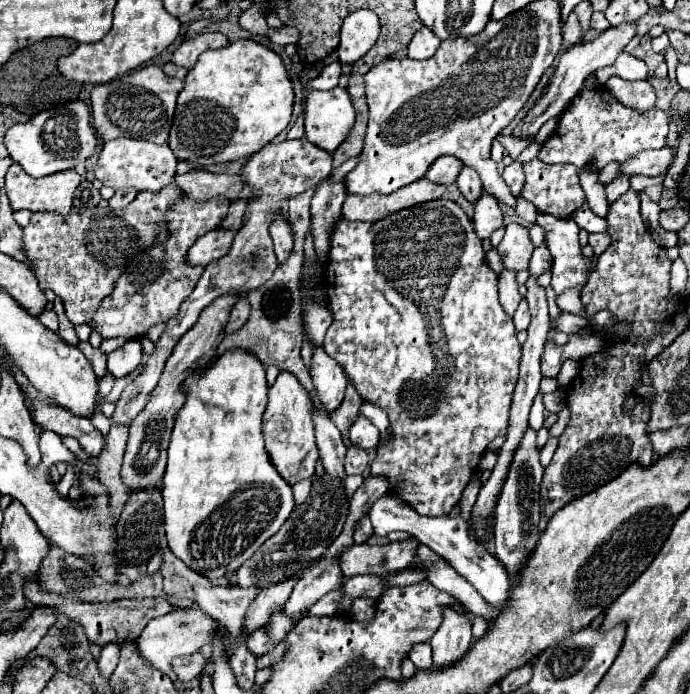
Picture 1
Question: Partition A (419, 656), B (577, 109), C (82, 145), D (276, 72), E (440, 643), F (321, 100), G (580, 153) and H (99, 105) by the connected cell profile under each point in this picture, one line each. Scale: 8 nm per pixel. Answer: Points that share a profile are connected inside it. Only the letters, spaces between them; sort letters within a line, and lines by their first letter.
A
B G
C
D
E
F
H

